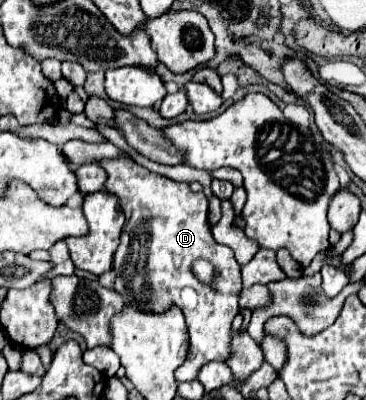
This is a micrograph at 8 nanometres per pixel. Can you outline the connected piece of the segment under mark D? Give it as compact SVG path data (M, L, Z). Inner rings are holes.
M125 155L101 159L99 165L107 173L105 191L119 197L131 233L129 239L121 239L115 253L115 291L139 311L165 313L171 305L183 311L191 347L186 360L175 371L175 377L177 381L193 381L205 363L227 361L231 355L231 321L239 313L237 301L241 291L239 263L229 247L215 243L207 219L207 197L201 191L193 193L187 183L177 183L151 173ZM143 221L145 237L133 235L139 233ZM199 257L215 263L215 289L203 287L191 273L191 263Z

